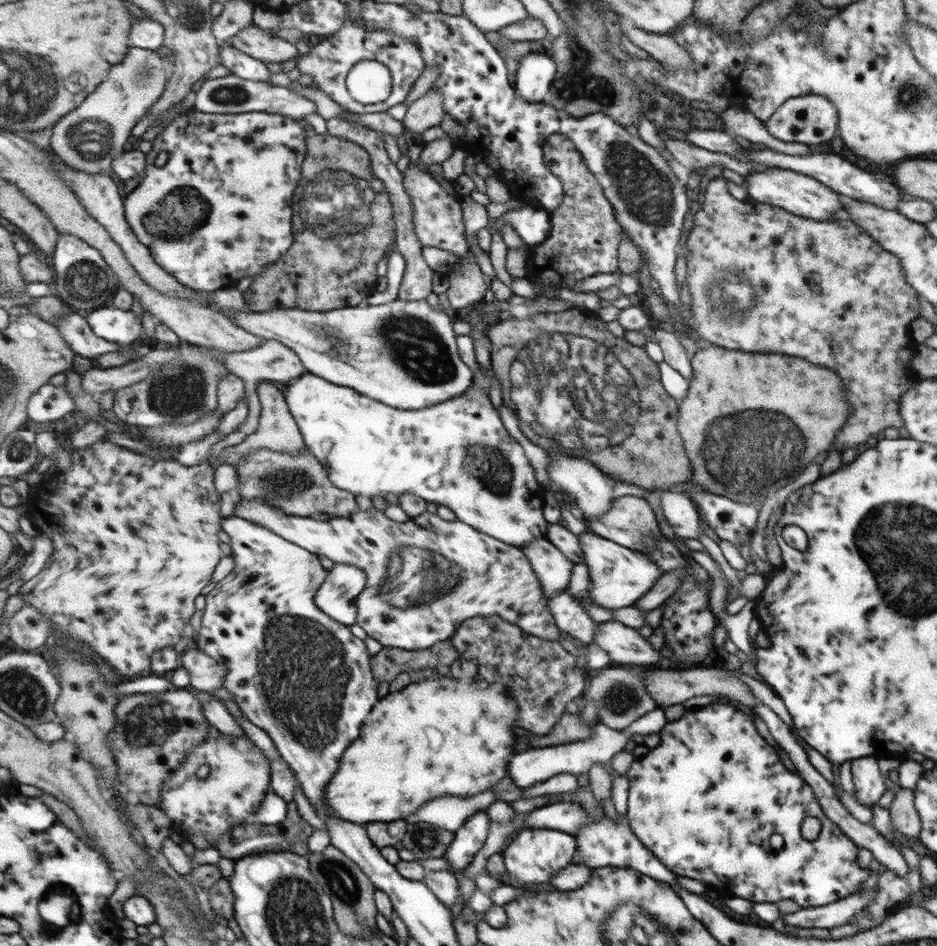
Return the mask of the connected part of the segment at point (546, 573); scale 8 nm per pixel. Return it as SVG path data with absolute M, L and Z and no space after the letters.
M534 539L526 546L520 546L523 553L531 561L546 598L558 595L561 590L567 590L572 578L572 562L558 547L550 544L547 539Z

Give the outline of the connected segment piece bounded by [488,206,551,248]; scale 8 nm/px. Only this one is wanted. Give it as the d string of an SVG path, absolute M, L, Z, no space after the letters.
M532 206L513 209L494 221L489 218L488 228L494 227L500 234L504 225L513 226L513 229L529 248L543 243L551 233L549 212Z

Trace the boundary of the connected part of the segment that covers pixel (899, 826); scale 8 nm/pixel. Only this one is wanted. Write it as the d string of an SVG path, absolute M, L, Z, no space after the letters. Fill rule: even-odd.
M900 787L895 792L894 800L889 806L889 812L891 816L891 822L895 828L894 831L898 831L904 834L908 838L909 844L912 844L917 841L921 831L921 818L919 817L918 811L915 807L915 794L913 790L909 788Z

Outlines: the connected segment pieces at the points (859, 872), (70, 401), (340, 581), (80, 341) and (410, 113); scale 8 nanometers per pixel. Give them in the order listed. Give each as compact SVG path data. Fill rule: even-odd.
M712 702L700 708L686 710L679 719L667 722L659 734L661 735L660 745L650 749L648 753L638 758L636 766L630 768L626 774L629 784L627 818L632 829L634 829L634 833L642 839L644 846L648 850L654 851L655 857L659 858L660 862L665 863L676 875L693 878L698 882L707 884L708 887L714 886L714 888L722 890L728 896L740 896L740 898L746 898L750 902L794 900L802 908L806 908L806 906L824 906L831 902L842 901L843 898L859 892L862 884L872 872L868 868L862 868L856 862L856 854L858 854L856 843L852 842L852 839L843 833L843 829L827 817L824 810L820 810L820 806L818 806L819 799L813 788L800 776L796 776L796 772L788 772L784 768L784 764L780 762L776 750L772 746L768 746L757 731L754 717L737 710L734 706ZM808 816L818 818L821 822L819 837L815 840L803 838L800 833L800 826ZM776 832L782 834L782 838L786 836L790 840L784 840L784 844L786 844L784 848L770 850L770 836L776 834Z
M47 384L29 404L29 418L36 422L54 422L68 412L75 412L76 402L64 386Z
M334 563L327 581L318 590L317 603L323 612L348 626L359 624L356 601L366 584L366 573L352 564Z
M86 313L65 314L55 324L60 327L62 334L78 356L91 360L92 358L97 359L102 354L108 354L108 352L125 350L121 344L102 338L94 330L89 319L86 319Z
M430 89L407 107L407 113L401 121L404 129L422 134L429 128L440 125L446 115L442 93L438 89Z

